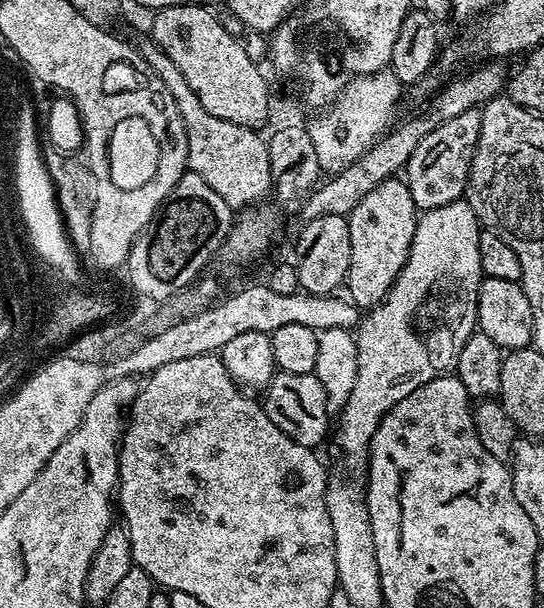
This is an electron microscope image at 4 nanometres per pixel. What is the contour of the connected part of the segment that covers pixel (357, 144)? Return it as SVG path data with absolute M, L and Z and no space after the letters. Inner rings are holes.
M385 68L379 74L362 74L345 82L344 89L337 93L334 101L323 111L316 123L311 123L314 152L318 152L321 171L329 175L358 160L389 129L393 121L392 108L402 93L400 81L391 69Z

